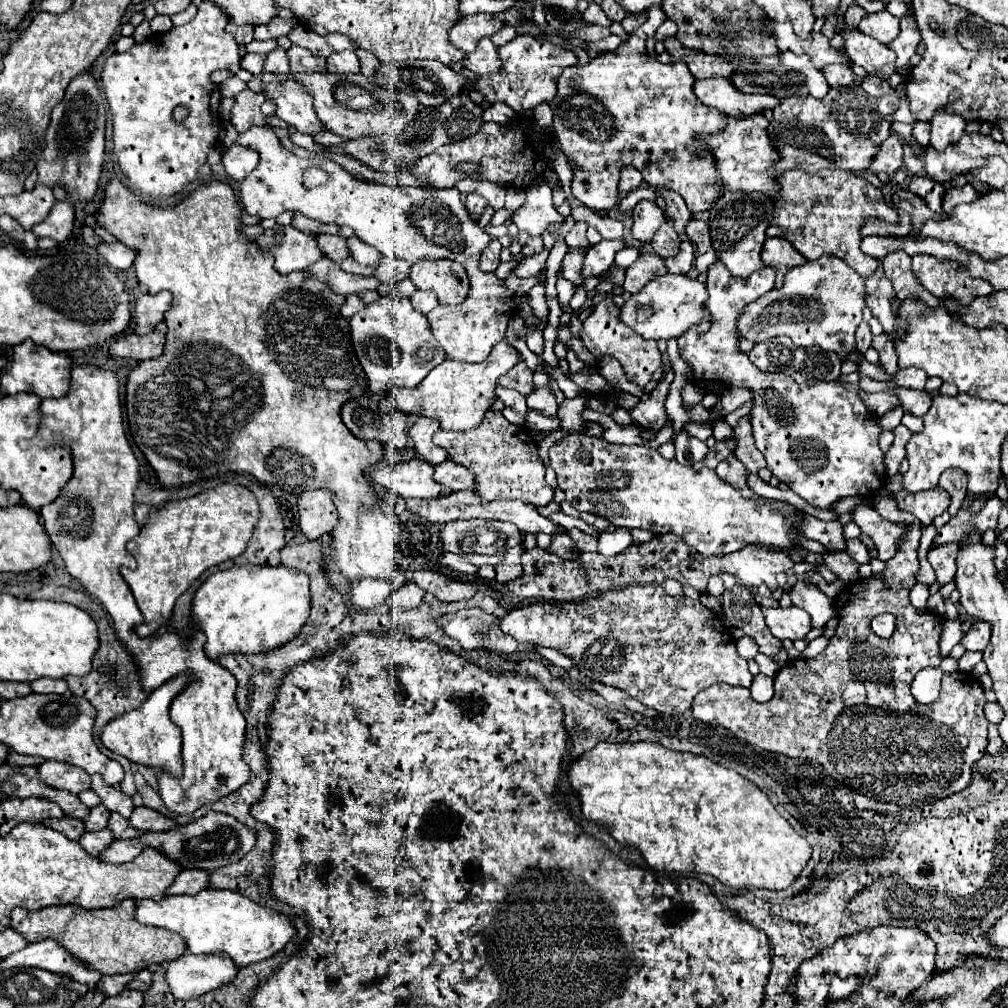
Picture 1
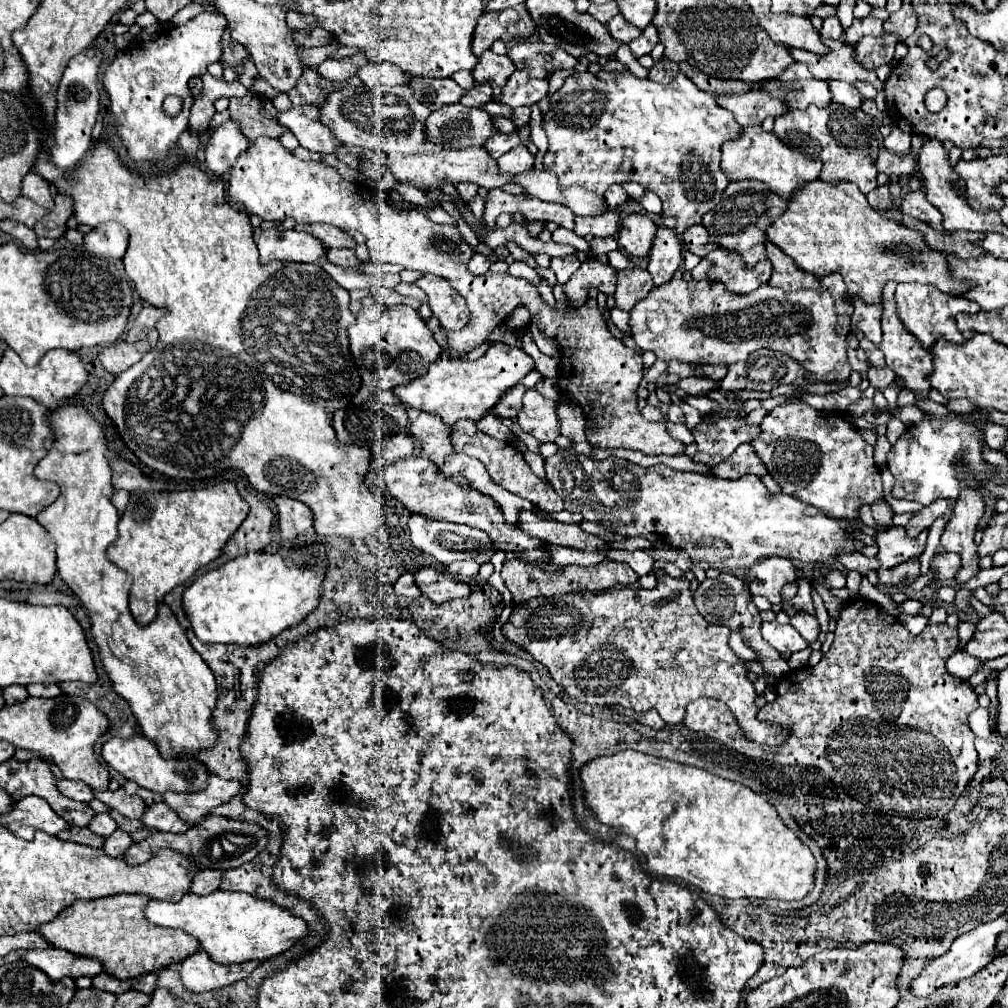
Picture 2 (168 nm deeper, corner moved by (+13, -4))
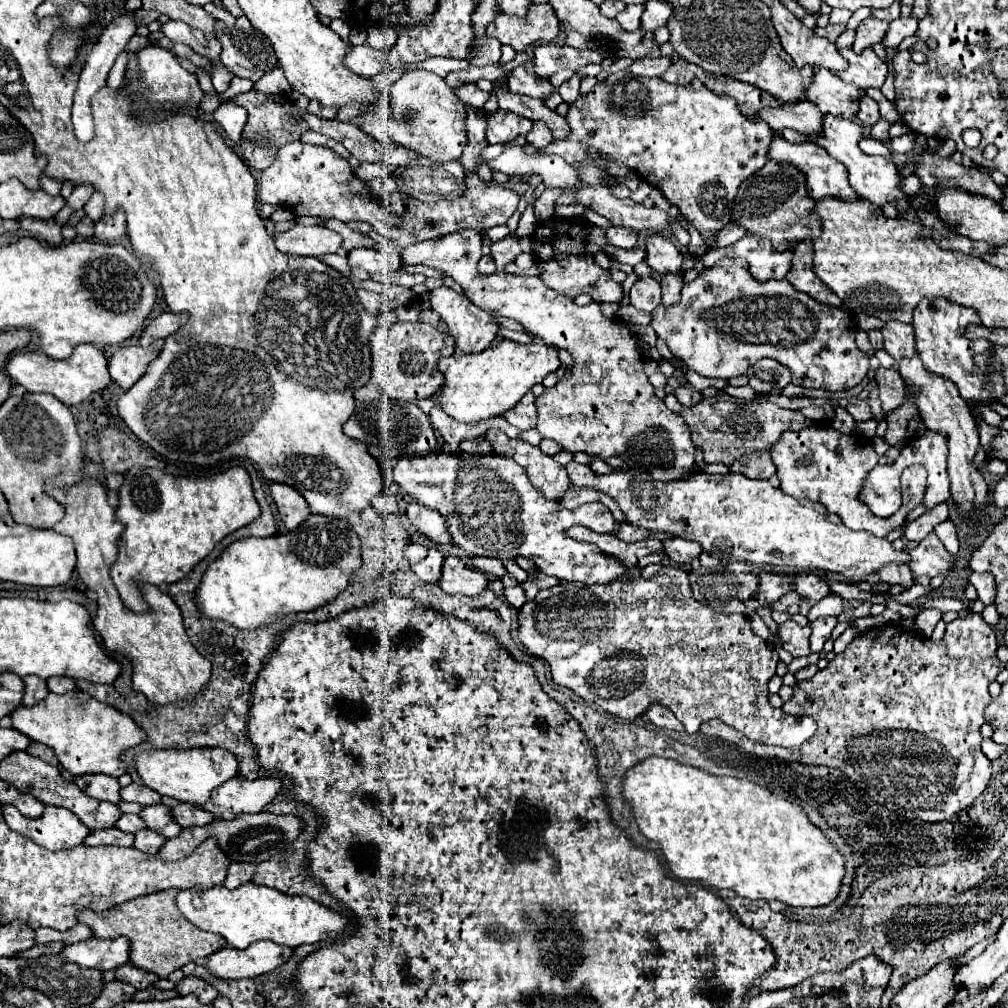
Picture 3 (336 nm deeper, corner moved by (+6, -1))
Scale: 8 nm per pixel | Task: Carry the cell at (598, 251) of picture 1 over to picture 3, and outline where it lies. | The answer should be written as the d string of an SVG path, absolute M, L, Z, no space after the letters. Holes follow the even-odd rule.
M610 226L606 230L608 244L618 246L618 248L628 248L628 250L634 248L636 238L638 238L638 232L636 230L624 230L624 228L618 228L618 226Z

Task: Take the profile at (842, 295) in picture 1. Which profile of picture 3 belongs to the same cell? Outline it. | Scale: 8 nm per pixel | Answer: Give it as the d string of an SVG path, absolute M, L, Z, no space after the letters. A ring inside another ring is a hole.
M720 262L716 268L702 270L696 280L684 284L678 304L660 304L652 310L650 326L656 336L668 344L670 352L676 358L682 358L688 368L700 376L722 380L742 376L748 366L764 356L776 358L788 366L792 370L792 384L804 388L824 388L830 392L850 390L864 380L864 374L868 374L868 354L858 350L854 342L858 330L854 314L842 306L834 308L816 302L808 294L794 290L788 280L756 282L748 274L748 266L744 266L744 262Z

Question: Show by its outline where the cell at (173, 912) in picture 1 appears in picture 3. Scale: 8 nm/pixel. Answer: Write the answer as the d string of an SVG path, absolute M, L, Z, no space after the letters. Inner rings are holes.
M254 882L242 884L236 890L228 890L224 886L212 886L204 892L180 890L176 896L176 906L188 922L198 926L200 930L224 936L228 946L238 950L244 950L258 940L272 940L288 948L332 940L348 924L344 916L310 898L286 896L282 892L276 892L274 888L258 886Z

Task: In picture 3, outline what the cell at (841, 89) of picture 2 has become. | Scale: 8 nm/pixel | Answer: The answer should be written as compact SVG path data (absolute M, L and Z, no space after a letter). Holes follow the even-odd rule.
M862 94L862 98L860 98L860 110L858 110L856 116L858 116L858 120L860 120L862 124L868 124L868 126L876 124L878 118L880 118L880 114L878 114L878 104L876 104L870 96Z

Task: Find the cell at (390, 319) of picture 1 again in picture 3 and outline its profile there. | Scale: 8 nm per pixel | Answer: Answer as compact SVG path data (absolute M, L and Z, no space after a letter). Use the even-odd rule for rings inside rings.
M396 322L390 328L380 328L380 326L374 328L374 332L370 336L370 350L372 350L372 376L370 376L370 382L380 386L384 396L388 396L388 398L410 400L412 402L412 400L418 400L418 398L430 398L440 388L440 382L444 382L444 380L440 378L440 374L436 374L436 362L442 356L452 356L454 354L454 342L432 324Z

